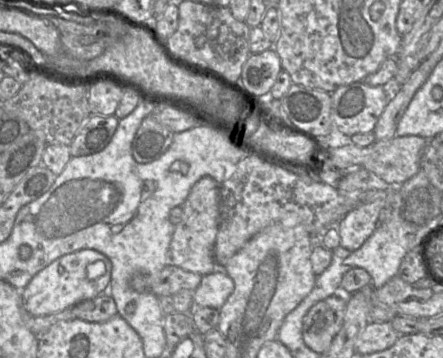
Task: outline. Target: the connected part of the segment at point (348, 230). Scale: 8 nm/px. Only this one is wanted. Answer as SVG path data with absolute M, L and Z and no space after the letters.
M386 198L363 203L345 215L337 224L340 246L355 251L359 249L378 226L378 218Z

